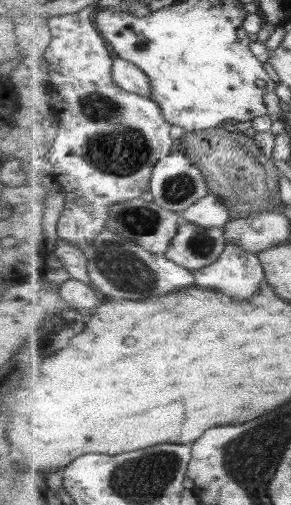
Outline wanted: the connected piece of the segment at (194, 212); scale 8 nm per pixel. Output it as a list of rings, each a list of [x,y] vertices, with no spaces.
[[[211,193],[184,210],[182,217],[183,223],[194,223],[204,229],[210,229],[210,227],[224,229],[232,219],[228,213],[228,207],[222,203],[220,197]]]

